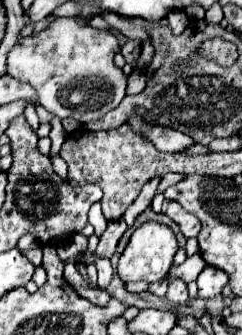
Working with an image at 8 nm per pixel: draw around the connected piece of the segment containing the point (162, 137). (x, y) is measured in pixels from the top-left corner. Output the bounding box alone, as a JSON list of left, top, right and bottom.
[129,116,195,154]

